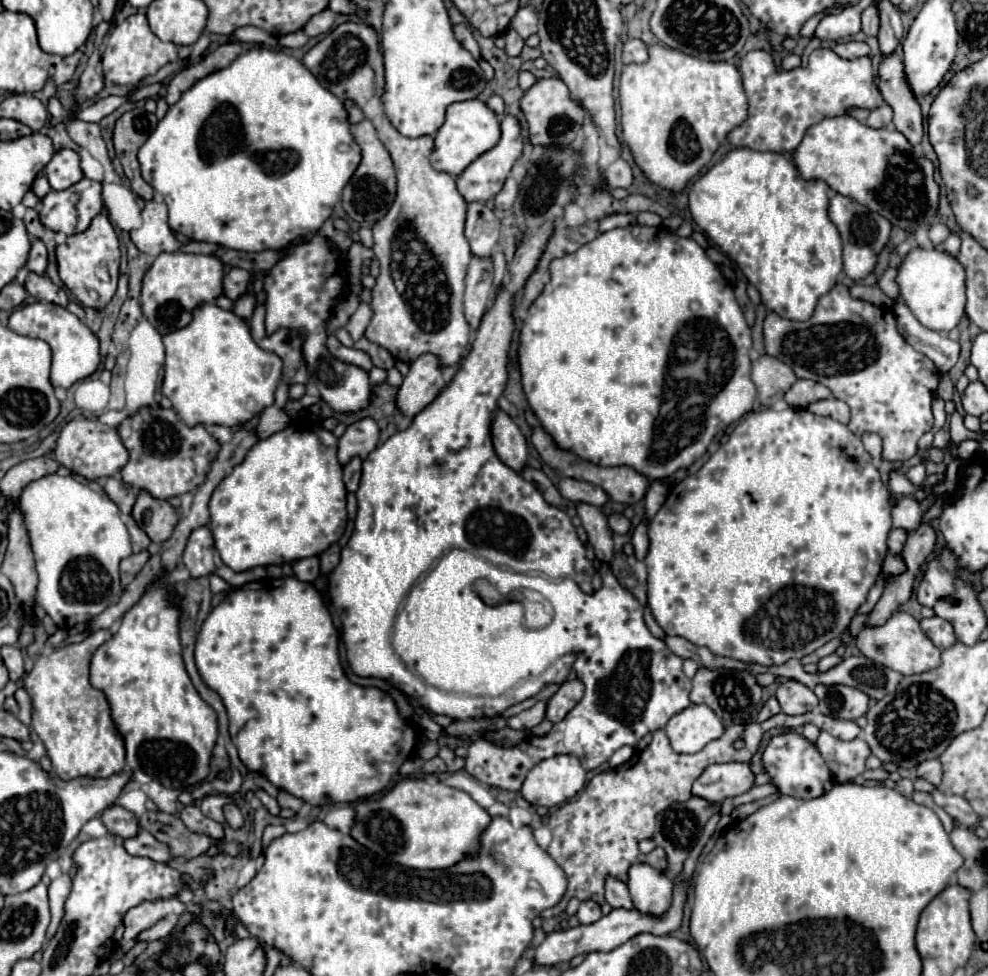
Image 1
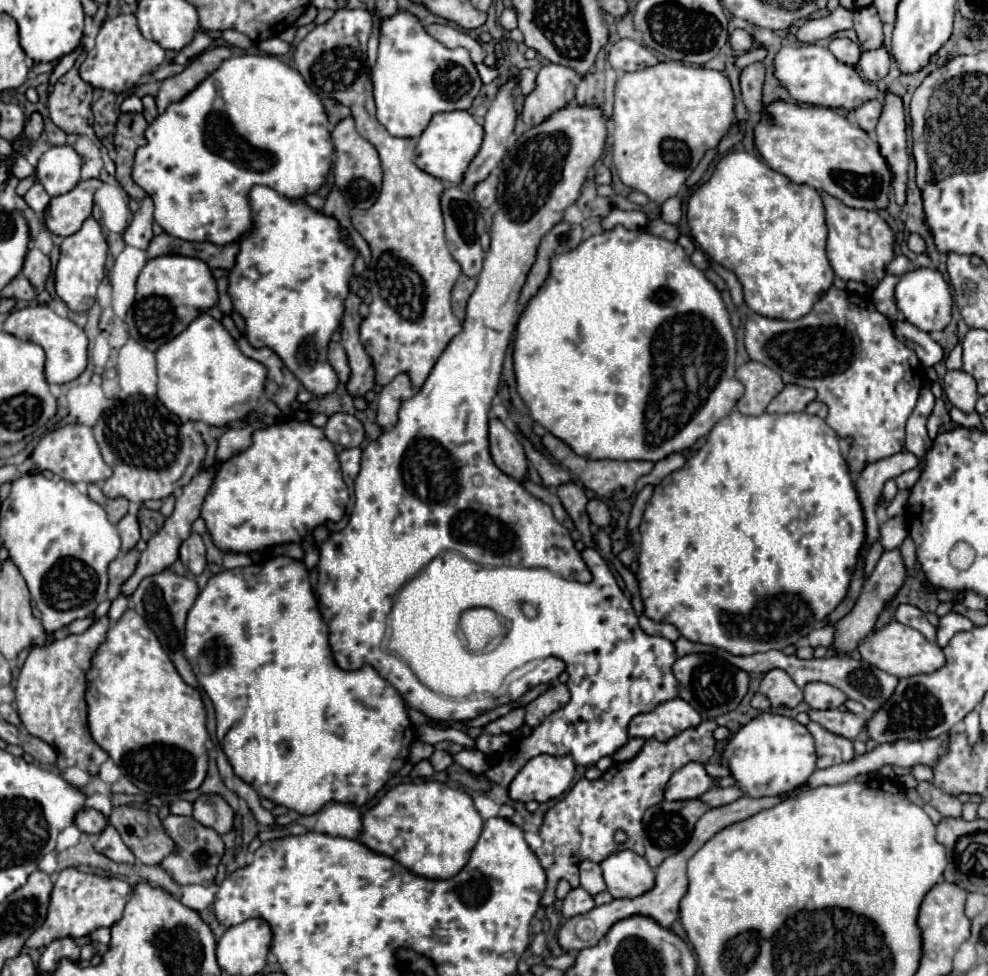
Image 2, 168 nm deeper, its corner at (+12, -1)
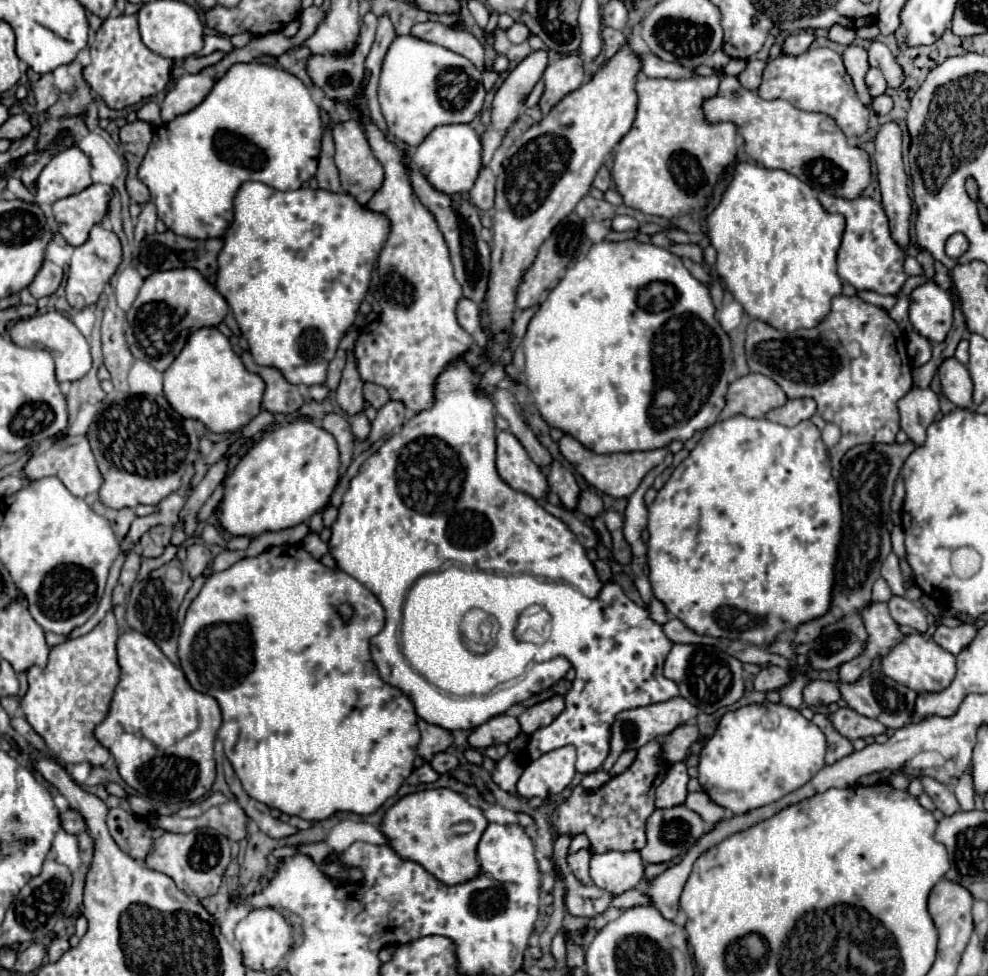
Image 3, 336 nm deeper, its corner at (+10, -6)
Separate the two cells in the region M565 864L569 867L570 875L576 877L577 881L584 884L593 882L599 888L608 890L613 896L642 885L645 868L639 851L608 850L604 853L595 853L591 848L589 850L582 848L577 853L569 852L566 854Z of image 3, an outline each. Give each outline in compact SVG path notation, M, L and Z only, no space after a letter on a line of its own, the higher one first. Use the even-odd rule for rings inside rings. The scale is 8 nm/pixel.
M582 848L577 853L569 852L566 854L565 864L569 867L569 873L576 877L576 880L580 883L588 884L588 882L591 882L589 863L590 856L587 849Z
M589 849L591 882L613 896L642 885L645 863L639 851L608 850L595 853Z

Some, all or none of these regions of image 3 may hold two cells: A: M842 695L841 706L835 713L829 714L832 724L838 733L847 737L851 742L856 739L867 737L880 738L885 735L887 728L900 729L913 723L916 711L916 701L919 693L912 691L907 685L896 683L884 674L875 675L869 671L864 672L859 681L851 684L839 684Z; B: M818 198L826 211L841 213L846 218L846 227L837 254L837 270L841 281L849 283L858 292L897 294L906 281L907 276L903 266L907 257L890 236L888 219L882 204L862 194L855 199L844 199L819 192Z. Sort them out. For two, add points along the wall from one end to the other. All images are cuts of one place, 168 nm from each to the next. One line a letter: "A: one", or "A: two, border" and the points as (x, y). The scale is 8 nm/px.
A: two, border (844, 705), (850, 706), (861, 714), (876, 718), (887, 727)
B: one

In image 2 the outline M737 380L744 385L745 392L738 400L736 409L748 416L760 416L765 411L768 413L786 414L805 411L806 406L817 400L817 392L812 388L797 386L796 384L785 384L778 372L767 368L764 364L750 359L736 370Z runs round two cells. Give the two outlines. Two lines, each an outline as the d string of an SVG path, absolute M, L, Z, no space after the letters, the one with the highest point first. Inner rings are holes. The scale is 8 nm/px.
M752 359L737 368L736 377L745 388L736 409L748 416L763 414L768 403L784 389L784 382L778 372Z
M785 384L784 389L768 403L766 412L777 414L802 412L813 400L817 400L817 392L814 389Z

